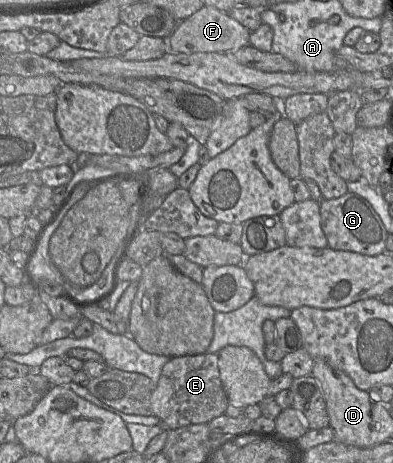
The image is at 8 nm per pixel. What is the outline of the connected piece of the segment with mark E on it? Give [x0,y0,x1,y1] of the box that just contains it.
[86,353,229,430]

